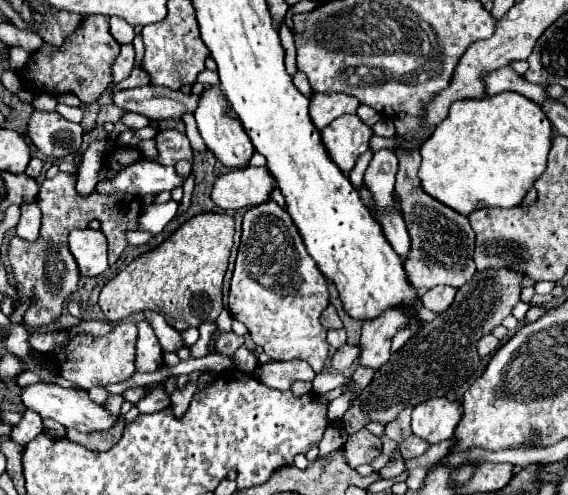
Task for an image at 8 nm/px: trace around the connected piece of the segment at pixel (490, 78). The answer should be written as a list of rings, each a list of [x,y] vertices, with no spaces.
[[[499,68],[499,70],[493,70],[493,72],[485,74],[483,84],[485,84],[487,96],[495,96],[495,94],[511,90],[511,92],[519,92],[523,96],[529,96],[537,104],[543,104],[543,100],[545,100],[545,94],[543,94],[541,86],[527,82],[523,76],[519,76],[511,68]]]

